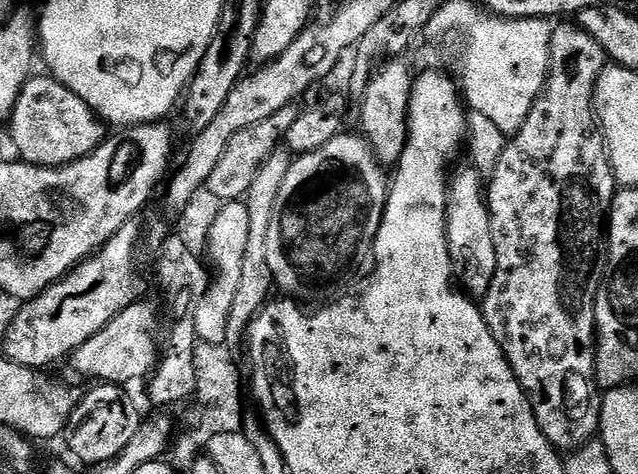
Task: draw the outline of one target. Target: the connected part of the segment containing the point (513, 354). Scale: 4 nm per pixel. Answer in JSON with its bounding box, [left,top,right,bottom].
[480,23,616,454]

